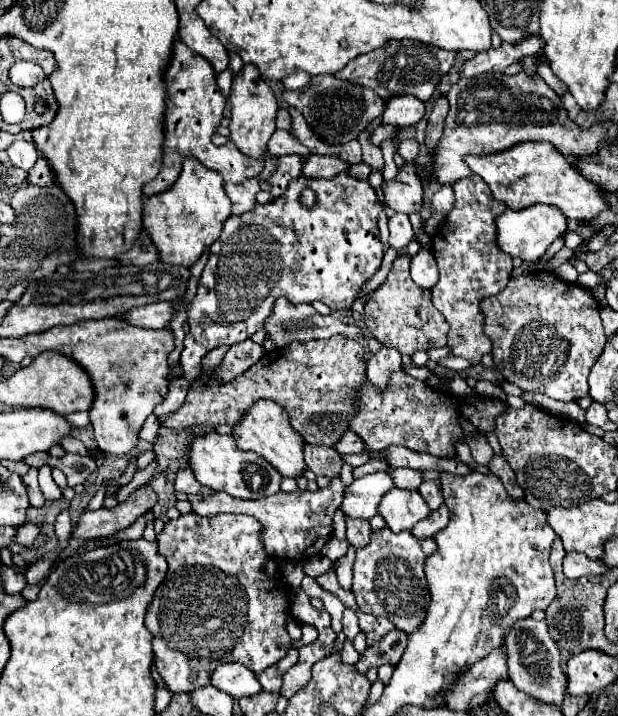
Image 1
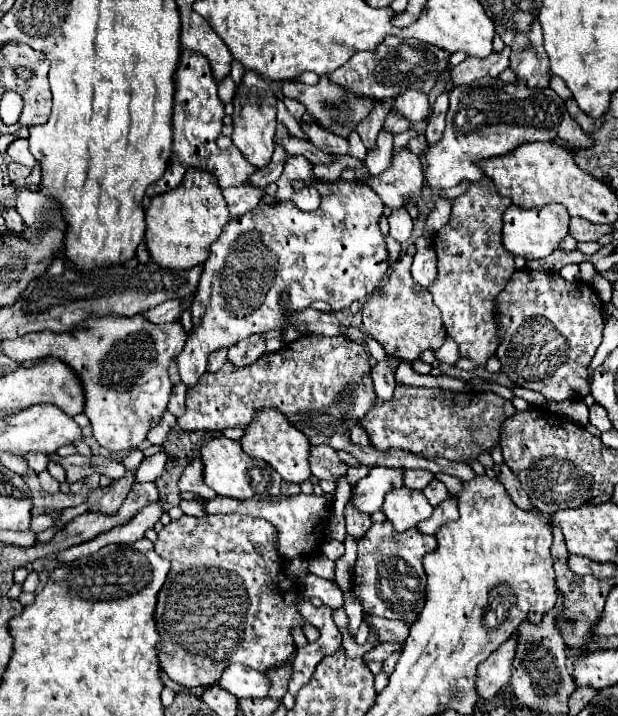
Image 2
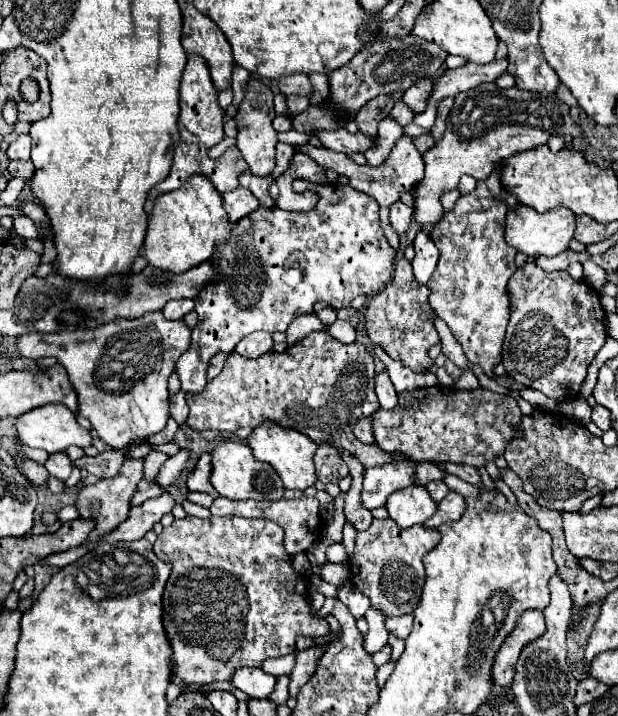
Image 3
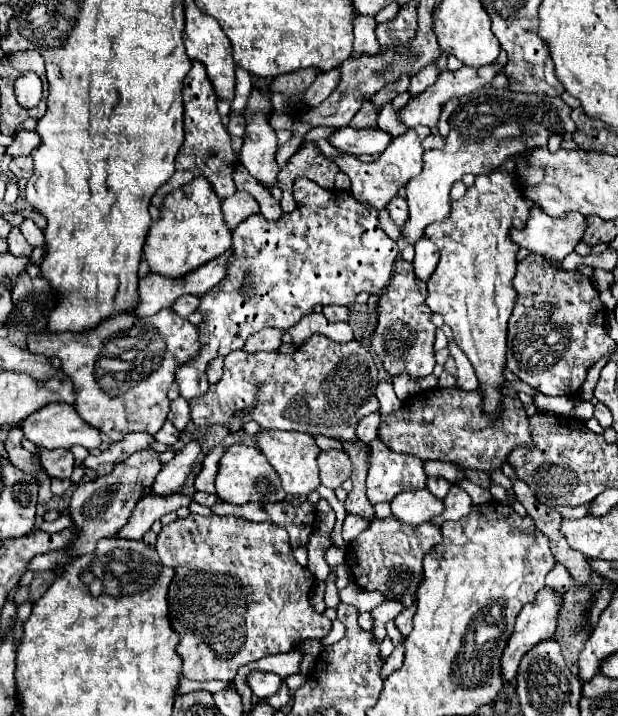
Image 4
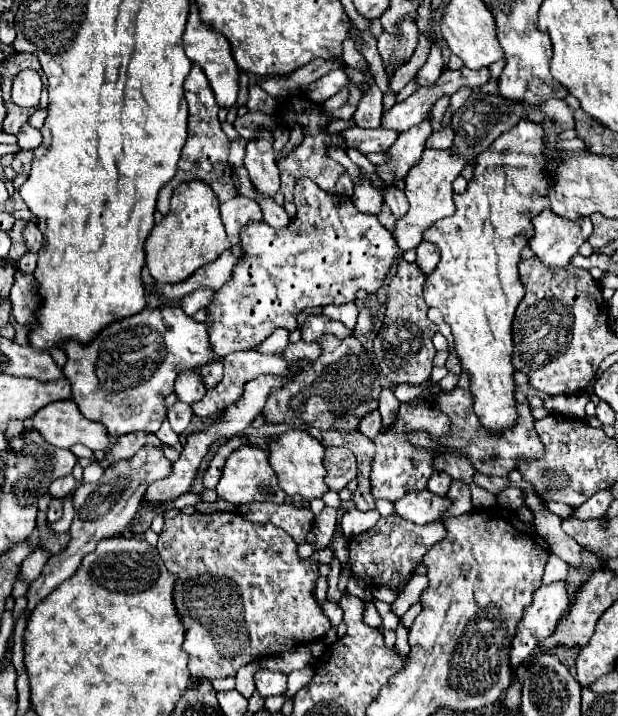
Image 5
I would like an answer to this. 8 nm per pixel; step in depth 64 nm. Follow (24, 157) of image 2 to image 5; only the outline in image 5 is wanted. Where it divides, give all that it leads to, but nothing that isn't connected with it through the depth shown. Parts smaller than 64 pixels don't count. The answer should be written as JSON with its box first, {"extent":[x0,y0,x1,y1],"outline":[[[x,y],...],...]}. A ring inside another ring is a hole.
{"extent":[18,124,42,150],"outline":[[[24,124],[20,128],[20,132],[18,132],[20,150],[34,150],[40,146],[40,142],[42,142],[42,134],[36,128],[32,128],[30,124]]]}

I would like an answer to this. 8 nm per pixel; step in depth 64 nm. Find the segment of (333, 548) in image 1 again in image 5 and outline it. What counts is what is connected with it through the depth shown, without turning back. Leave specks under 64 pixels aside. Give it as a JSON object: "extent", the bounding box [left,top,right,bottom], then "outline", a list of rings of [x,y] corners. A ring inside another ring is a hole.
{"extent":[156,512,334,680],"outline":[[[212,512],[178,514],[176,518],[166,520],[156,550],[164,566],[176,576],[174,606],[184,622],[184,650],[188,654],[192,678],[214,680],[234,676],[240,666],[256,662],[264,654],[294,650],[296,644],[314,642],[332,628],[328,616],[324,616],[314,598],[318,562],[330,564],[334,558],[330,546],[314,552],[308,560],[300,560],[296,556],[296,542],[278,526],[272,526],[270,522],[254,524],[236,512]]]}

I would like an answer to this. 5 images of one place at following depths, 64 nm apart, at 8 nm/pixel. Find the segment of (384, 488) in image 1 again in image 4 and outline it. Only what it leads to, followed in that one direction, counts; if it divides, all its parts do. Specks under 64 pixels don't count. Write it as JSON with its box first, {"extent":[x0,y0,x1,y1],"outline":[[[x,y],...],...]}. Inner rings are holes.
{"extent":[366,440,426,502],"outline":[[[380,440],[370,444],[370,468],[366,476],[368,502],[390,502],[404,490],[418,490],[426,486],[426,474],[422,460],[408,454],[396,454],[388,450]]]}

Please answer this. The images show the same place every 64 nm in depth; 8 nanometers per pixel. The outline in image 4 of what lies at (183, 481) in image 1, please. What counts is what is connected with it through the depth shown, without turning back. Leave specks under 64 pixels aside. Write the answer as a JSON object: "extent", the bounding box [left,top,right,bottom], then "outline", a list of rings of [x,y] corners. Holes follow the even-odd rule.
{"extent":[194,446,224,494],"outline":[[[214,446],[204,462],[202,462],[202,468],[198,472],[198,476],[194,478],[194,488],[198,492],[208,492],[208,494],[216,494],[214,490],[214,478],[216,478],[216,470],[218,470],[218,460],[220,456],[224,454],[224,446]]]}

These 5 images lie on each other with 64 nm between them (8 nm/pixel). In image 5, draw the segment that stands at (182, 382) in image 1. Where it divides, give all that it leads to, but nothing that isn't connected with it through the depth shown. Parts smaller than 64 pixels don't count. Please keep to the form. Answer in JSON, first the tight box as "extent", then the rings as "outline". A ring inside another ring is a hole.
{"extent":[168,400,194,434],"outline":[[[180,400],[168,410],[168,422],[170,422],[172,430],[178,432],[178,434],[182,434],[182,432],[186,430],[186,426],[188,426],[190,420],[192,420],[192,416],[194,416],[194,414],[192,414],[190,404],[180,402]]]}

